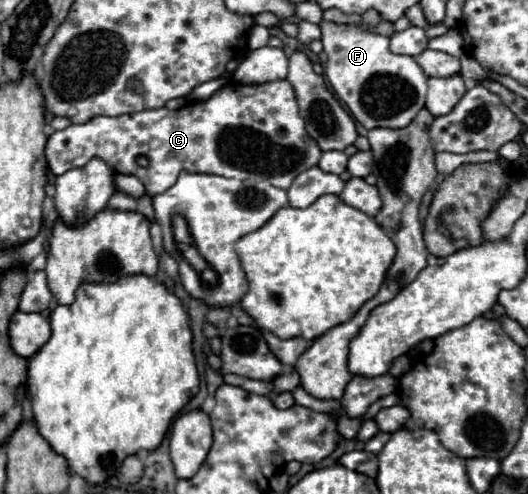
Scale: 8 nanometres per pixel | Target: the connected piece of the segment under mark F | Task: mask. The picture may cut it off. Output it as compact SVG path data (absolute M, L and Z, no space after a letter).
M321 21L321 43L323 51L329 59L324 64L324 75L337 97L349 107L351 115L369 131L375 127L385 129L403 129L407 127L415 115L425 107L427 93L427 77L417 61L409 55L393 55L389 51L389 37L363 33L357 25L337 25L329 21Z

